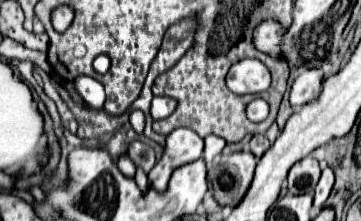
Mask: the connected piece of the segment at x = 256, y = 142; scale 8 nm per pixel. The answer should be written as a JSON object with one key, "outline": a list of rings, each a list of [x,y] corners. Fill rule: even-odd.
{"outline":[[[255,134],[255,136],[251,138],[251,152],[253,152],[257,158],[261,158],[261,156],[269,150],[269,146],[271,146],[271,142],[269,142],[267,136],[263,136],[263,134]]]}

